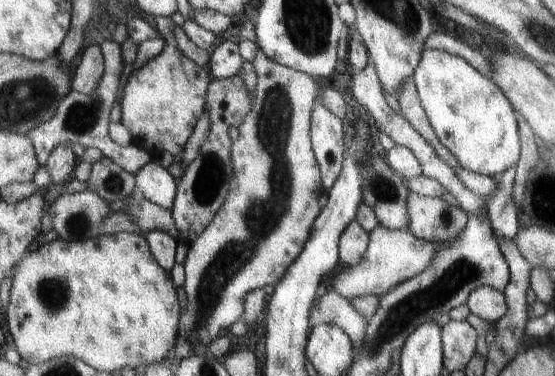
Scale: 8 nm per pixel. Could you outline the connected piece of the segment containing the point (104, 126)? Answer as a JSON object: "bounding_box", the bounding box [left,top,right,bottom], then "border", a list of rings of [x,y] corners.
{"bounding_box":[30,39,155,174],"border":[[[104,39],[102,47],[106,70],[100,82],[99,88],[93,94],[81,94],[77,91],[72,93],[62,102],[54,119],[48,123],[39,125],[30,135],[30,141],[36,150],[36,155],[41,166],[47,166],[55,147],[63,143],[80,144],[85,148],[98,148],[104,156],[114,163],[122,166],[131,174],[137,174],[143,167],[155,161],[155,158],[146,150],[136,145],[122,147],[115,144],[110,137],[111,109],[117,103],[119,85],[121,85],[121,73],[123,73],[122,46],[112,39]]]}

